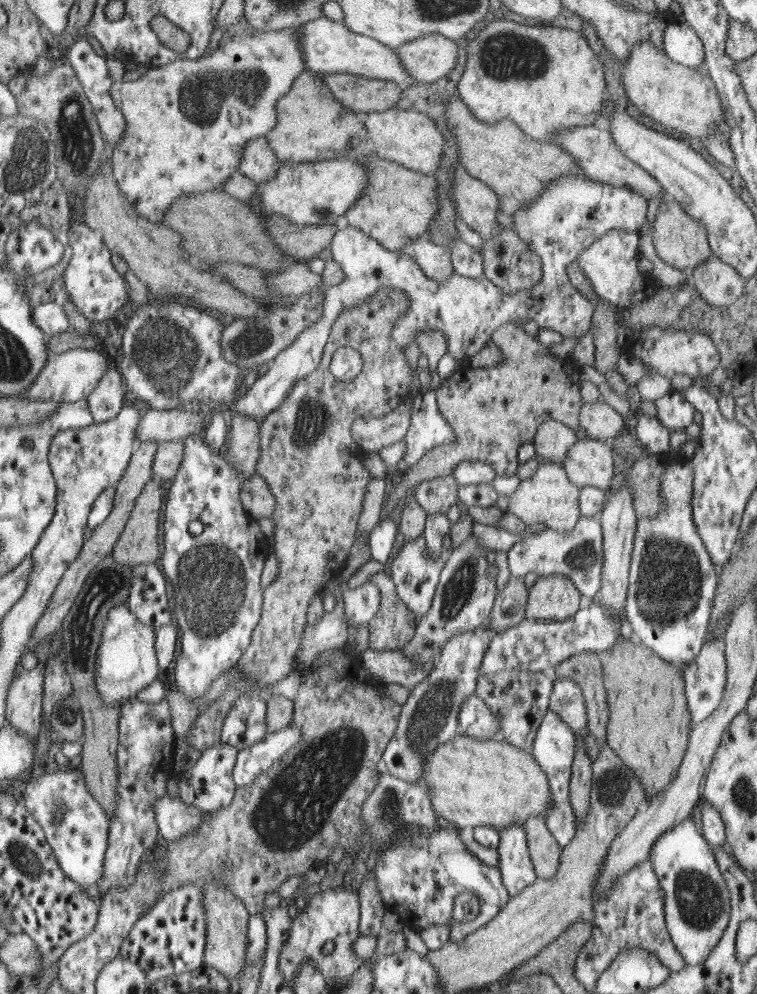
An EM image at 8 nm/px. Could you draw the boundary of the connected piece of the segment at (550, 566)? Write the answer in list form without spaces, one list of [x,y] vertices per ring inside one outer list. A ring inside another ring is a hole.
[[[582,516],[571,531],[553,531],[539,528],[528,538],[515,542],[507,551],[508,568],[512,577],[522,579],[530,572],[540,575],[562,574],[570,577],[582,592],[585,608],[590,600],[598,596],[604,568],[604,536],[600,520]]]

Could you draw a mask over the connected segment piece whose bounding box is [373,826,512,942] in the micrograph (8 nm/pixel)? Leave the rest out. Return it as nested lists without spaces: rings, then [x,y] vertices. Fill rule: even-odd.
[[[438,827],[435,831],[424,833],[410,830],[406,837],[397,842],[390,850],[380,851],[376,865],[373,869],[377,891],[385,906],[392,912],[398,914],[401,922],[417,930],[439,924],[449,924],[449,942],[463,942],[463,940],[473,932],[491,922],[496,915],[511,900],[511,893],[504,886],[502,873],[498,868],[486,865],[480,861],[474,853],[471,853],[463,839],[459,837],[460,829]],[[473,892],[481,900],[481,911],[479,915],[469,922],[453,922],[452,906],[454,898],[460,893]]]

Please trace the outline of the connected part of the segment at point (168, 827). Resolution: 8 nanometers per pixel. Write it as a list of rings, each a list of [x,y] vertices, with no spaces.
[[[168,796],[160,797],[153,807],[159,825],[159,834],[166,840],[176,840],[186,836],[191,830],[199,828],[209,816],[209,813],[201,811],[198,807]]]

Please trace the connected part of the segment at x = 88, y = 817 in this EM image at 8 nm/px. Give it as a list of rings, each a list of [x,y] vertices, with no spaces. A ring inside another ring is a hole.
[[[69,768],[64,772],[31,776],[23,789],[24,804],[46,833],[46,839],[54,850],[59,865],[68,877],[86,889],[96,884],[104,872],[104,852],[108,832],[108,815],[87,789],[87,778],[81,770]],[[59,804],[65,808],[59,821],[56,812]]]

